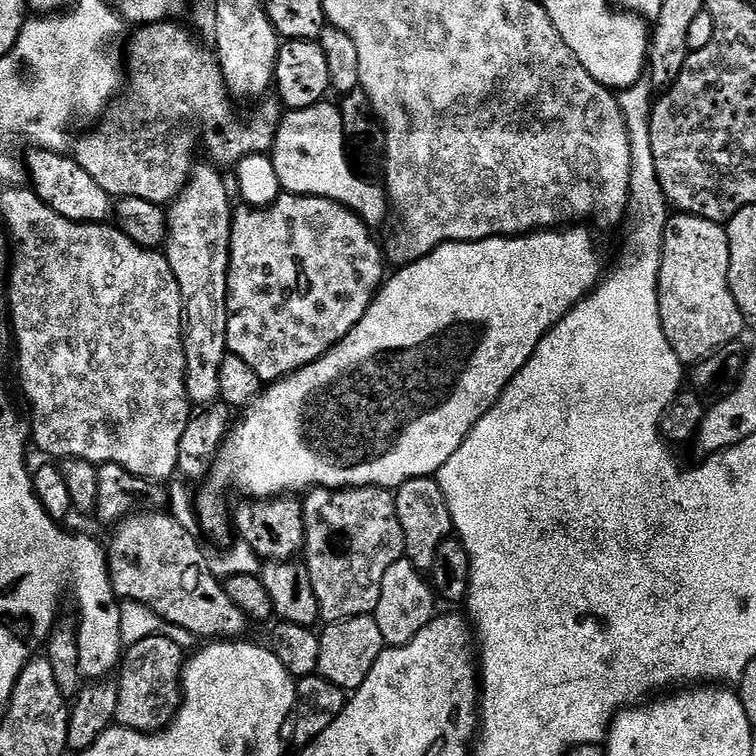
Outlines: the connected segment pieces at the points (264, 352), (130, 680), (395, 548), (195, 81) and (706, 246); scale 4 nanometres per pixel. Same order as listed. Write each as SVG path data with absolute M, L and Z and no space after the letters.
M281 194L278 199L267 208L253 208L240 206L232 214L232 237L230 238L230 254L228 255L228 351L231 355L242 358L258 374L261 381L275 382L296 372L299 368L305 368L310 362L322 358L334 345L366 314L366 310L372 305L372 299L380 291L380 285L386 279L384 264L386 256L376 245L373 229L369 228L355 212L351 212L346 206L342 206L333 200L327 200L321 196L294 196Z
M165 634L144 638L123 653L118 668L118 710L116 724L122 728L132 728L135 732L161 732L176 716L182 699L182 673L186 663L185 649Z
M314 488L303 497L302 503L304 506L304 521L306 522L302 563L310 574L310 582L314 585L314 595L318 597L321 621L325 625L330 625L346 618L375 613L378 598L382 594L382 577L386 575L386 570L390 570L390 566L394 566L394 562L398 562L404 556L404 535L402 534L402 526L398 522L395 495L387 488Z
M180 22L146 24L137 27L135 31L128 44L128 52L126 48L126 87L100 117L95 125L96 132L86 133L74 144L74 155L82 170L87 170L94 182L106 190L106 194L120 200L146 198L146 202L171 205L188 185L198 160L195 156L196 124L200 124L200 136L208 151L207 159L213 165L234 166L247 156L271 153L280 124L286 115L286 109L279 99L261 99L247 120L232 109L234 100L224 81L215 51L211 47L203 48Z
M687 214L669 215L660 254L660 321L674 354L685 366L695 366L722 346L739 341L740 331L745 331L744 315L730 294L729 270L730 246L724 224Z

